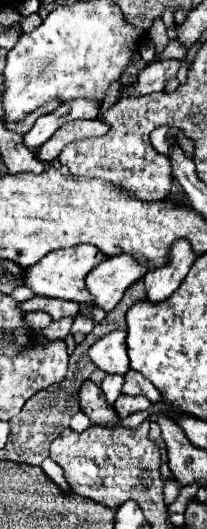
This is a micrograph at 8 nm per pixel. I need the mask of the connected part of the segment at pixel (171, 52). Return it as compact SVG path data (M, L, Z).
M173 39L170 40L165 50L154 57L154 61L167 60L167 59L178 59L182 60L186 57L188 50L184 49L180 42Z

